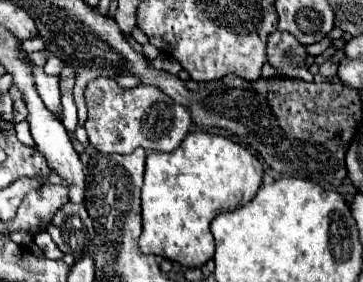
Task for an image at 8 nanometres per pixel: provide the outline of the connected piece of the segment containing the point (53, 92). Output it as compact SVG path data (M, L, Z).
M28 61L32 67L32 75L34 75L34 85L38 95L42 97L44 105L50 111L62 113L62 105L60 105L60 79L56 75L48 75L44 73L42 67L36 67L32 61Z

